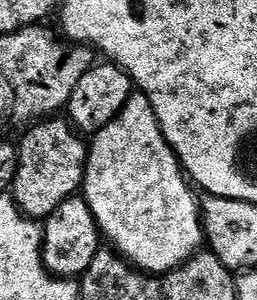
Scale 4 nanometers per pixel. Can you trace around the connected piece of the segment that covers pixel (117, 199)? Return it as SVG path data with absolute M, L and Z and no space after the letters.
M133 94L110 123L91 137L88 165L84 171L82 195L100 227L101 237L108 240L129 264L149 274L173 272L175 268L192 259L205 243L202 208L185 171L180 166L176 152L166 142L160 129L154 106L148 97Z

